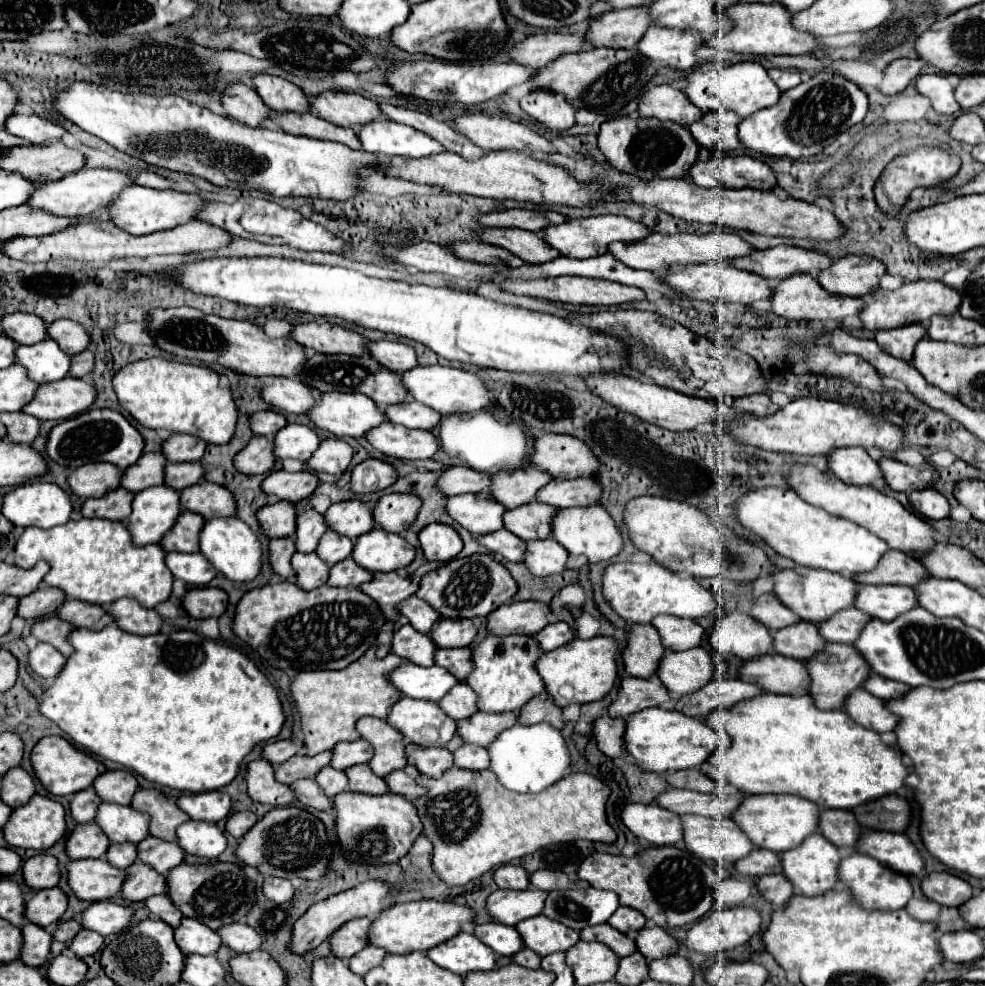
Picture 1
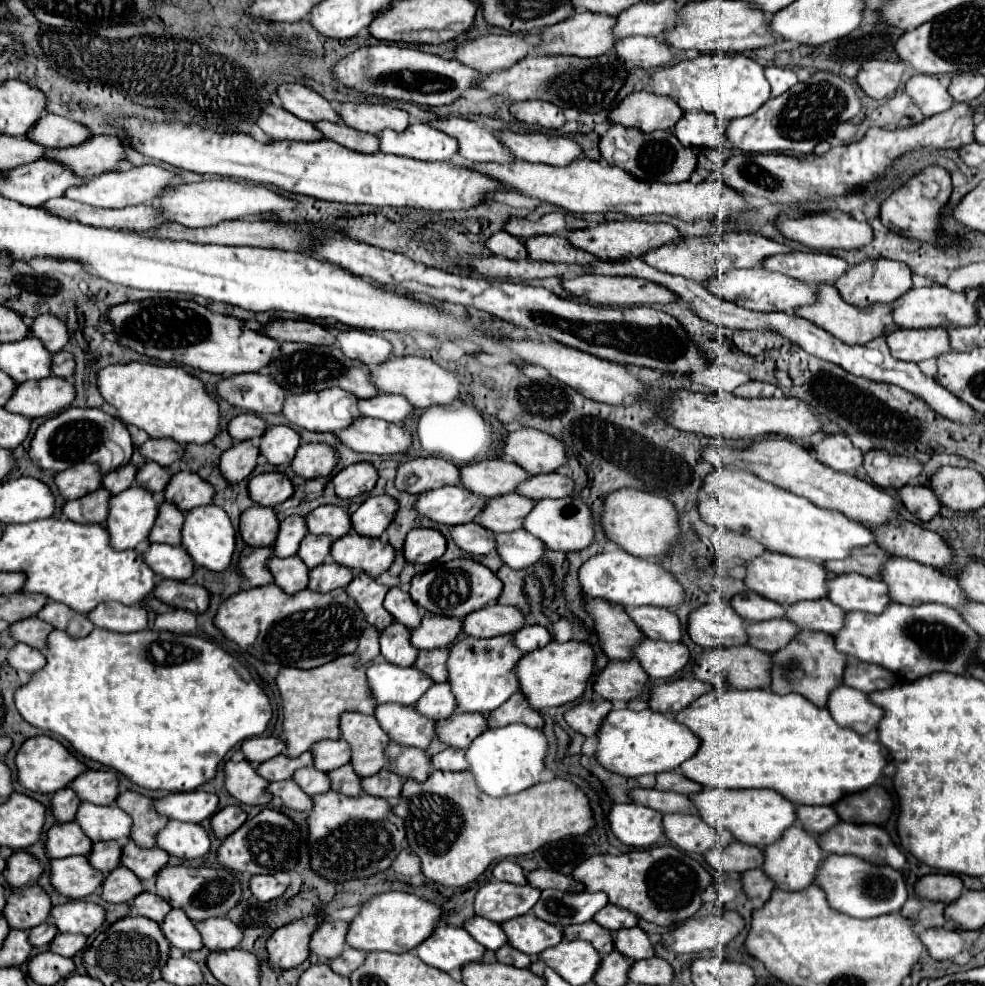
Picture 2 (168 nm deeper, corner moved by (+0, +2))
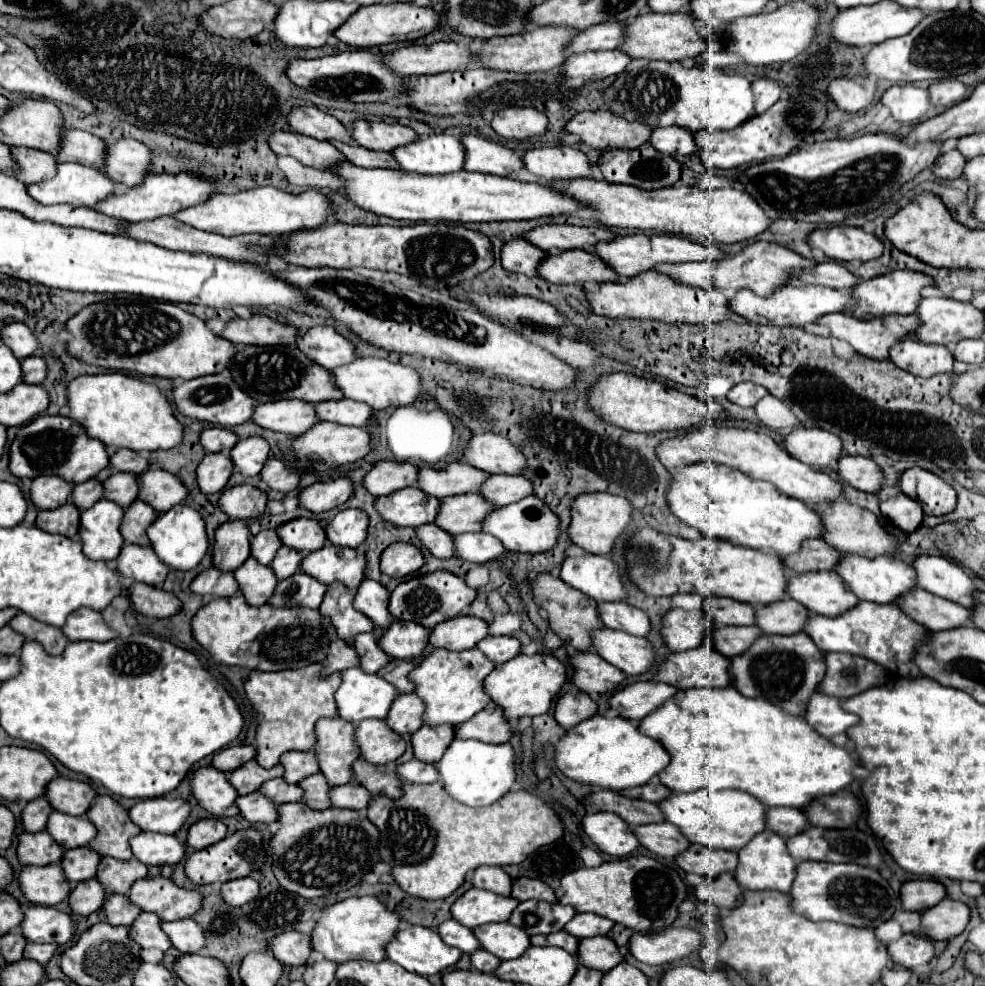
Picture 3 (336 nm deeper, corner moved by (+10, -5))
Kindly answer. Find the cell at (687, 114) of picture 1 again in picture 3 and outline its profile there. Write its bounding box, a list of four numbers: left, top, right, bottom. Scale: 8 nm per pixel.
[566,112,652,152]

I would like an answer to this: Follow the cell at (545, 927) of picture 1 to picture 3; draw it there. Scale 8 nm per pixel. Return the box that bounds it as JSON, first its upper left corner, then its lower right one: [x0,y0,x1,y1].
[474,922,530,960]

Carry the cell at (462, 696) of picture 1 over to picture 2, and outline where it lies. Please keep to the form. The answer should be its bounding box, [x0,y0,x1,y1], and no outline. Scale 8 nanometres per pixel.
[414,683,456,721]

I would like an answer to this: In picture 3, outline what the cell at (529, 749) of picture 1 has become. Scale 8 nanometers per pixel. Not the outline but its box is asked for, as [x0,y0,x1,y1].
[436,740,516,806]

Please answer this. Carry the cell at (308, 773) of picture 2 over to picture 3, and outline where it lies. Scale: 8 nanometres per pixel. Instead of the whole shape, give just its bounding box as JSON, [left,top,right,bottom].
[260,778,304,804]

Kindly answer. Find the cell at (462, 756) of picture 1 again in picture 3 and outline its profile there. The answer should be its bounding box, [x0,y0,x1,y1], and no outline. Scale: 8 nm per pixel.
[396,760,440,784]

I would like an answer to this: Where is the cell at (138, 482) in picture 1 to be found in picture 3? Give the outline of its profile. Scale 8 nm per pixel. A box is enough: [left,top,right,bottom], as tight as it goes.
[72,478,104,510]

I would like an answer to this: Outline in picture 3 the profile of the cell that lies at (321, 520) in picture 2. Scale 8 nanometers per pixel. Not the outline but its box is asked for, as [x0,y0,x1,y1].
[278,518,326,554]

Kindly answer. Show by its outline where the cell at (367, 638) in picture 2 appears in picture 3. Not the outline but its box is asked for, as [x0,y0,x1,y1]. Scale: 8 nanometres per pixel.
[322,640,358,676]

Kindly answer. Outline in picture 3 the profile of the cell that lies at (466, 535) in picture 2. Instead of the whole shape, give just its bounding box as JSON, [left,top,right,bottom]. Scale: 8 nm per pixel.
[416,524,456,558]

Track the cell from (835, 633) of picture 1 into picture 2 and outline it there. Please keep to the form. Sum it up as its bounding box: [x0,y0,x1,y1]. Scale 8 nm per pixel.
[786,599,844,635]

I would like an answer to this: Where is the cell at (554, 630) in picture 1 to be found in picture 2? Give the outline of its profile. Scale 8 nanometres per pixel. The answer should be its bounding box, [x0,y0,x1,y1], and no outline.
[514,625,552,653]

